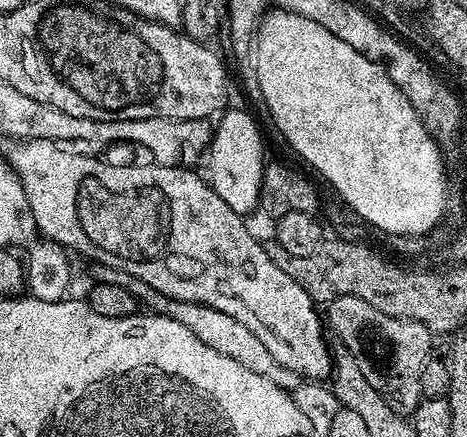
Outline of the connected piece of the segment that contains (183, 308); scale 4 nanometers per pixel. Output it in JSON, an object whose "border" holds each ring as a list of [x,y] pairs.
{"border":[[[138,279],[137,287],[133,287],[130,292],[144,306],[146,303],[149,306],[146,308],[152,309],[156,314],[179,321],[179,325],[187,325],[187,329],[191,329],[191,333],[195,333],[195,337],[199,337],[199,341],[210,344],[211,349],[215,349],[215,353],[223,353],[223,357],[231,357],[231,361],[239,361],[239,365],[243,365],[243,369],[251,369],[251,373],[259,373],[259,377],[267,377],[276,387],[282,389],[292,389],[297,386],[299,382],[297,374],[291,369],[279,365],[279,361],[275,361],[275,357],[271,357],[271,353],[267,353],[263,341],[259,341],[259,337],[255,337],[255,333],[251,333],[251,329],[247,329],[247,325],[235,321],[235,317],[231,317],[227,313],[219,313],[219,309],[211,309],[202,303],[168,299],[166,295],[151,289],[151,285]]]}

